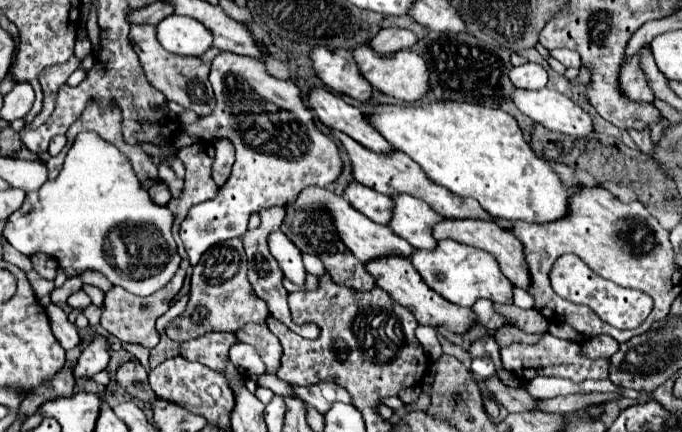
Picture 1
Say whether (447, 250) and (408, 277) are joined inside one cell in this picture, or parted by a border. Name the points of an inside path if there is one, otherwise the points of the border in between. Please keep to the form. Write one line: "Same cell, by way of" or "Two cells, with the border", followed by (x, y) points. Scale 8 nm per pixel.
Two cells, with the border (410, 259), (413, 266), (419, 271), (421, 278), (427, 283), (427, 286), (430, 286), (437, 294), (440, 294), (445, 300), (457, 306), (472, 308)

